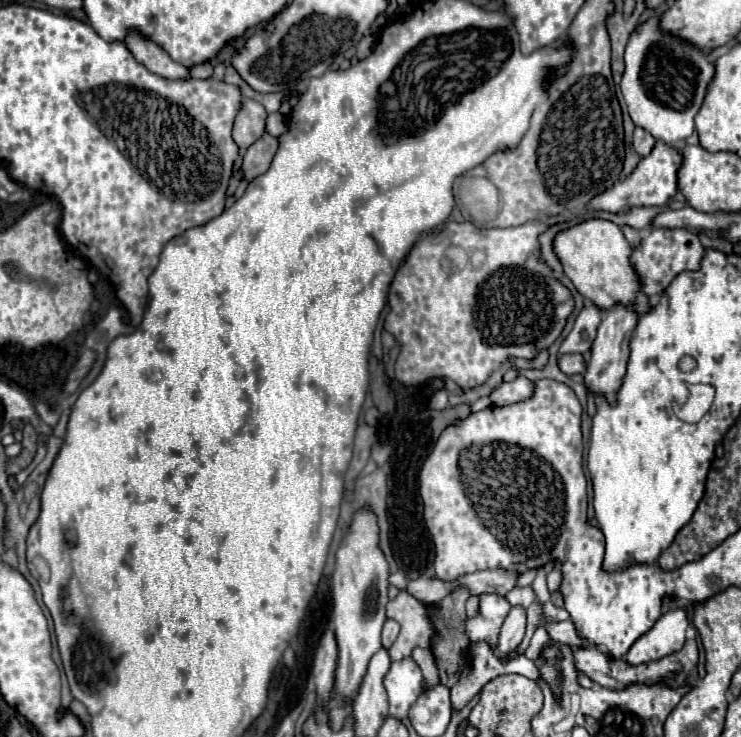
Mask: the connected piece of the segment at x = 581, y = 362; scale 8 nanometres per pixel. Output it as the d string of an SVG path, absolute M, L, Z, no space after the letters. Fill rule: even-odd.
M565 354L559 358L559 368L571 376L571 374L583 374L587 370L587 364L581 354Z

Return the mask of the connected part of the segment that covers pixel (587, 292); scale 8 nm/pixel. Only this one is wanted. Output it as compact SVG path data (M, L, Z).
M587 220L577 224L555 238L555 252L565 268L565 274L573 280L579 294L591 300L599 310L609 310L621 304L635 314L647 314L653 304L643 292L637 270L631 264L633 248L625 240L621 228L609 220Z

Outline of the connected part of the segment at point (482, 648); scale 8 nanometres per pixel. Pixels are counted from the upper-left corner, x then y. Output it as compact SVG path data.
M485 642L471 644L469 648L469 660L461 672L459 682L451 690L451 706L453 710L463 710L475 694L481 692L481 688L501 676L501 674L521 674L531 680L539 678L539 670L529 660L513 660L513 662L499 662L499 658L491 652L491 648Z

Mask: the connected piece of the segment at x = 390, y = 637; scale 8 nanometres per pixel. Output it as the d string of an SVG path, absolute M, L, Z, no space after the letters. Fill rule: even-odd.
M387 620L383 628L383 648L391 648L397 634L399 634L399 624L395 620Z

